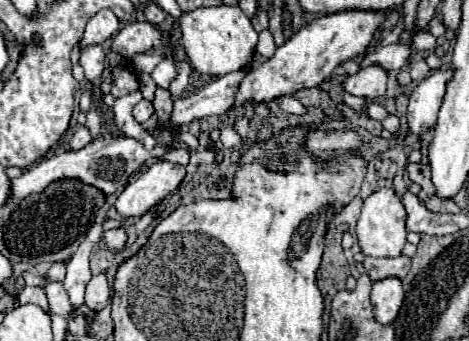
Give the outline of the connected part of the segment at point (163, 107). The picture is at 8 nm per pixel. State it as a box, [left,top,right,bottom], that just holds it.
[153,88,173,122]

